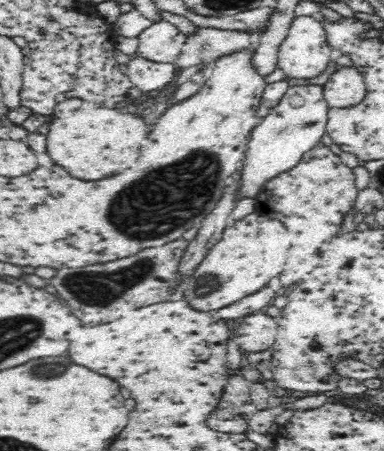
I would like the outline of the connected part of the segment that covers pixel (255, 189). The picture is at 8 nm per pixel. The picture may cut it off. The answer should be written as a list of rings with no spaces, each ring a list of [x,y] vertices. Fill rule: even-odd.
[[[301,82],[289,87],[279,104],[251,132],[248,148],[239,165],[242,182],[237,190],[237,200],[243,197],[255,199],[265,183],[297,167],[303,155],[315,148],[326,134],[329,109],[323,97],[323,86]]]

